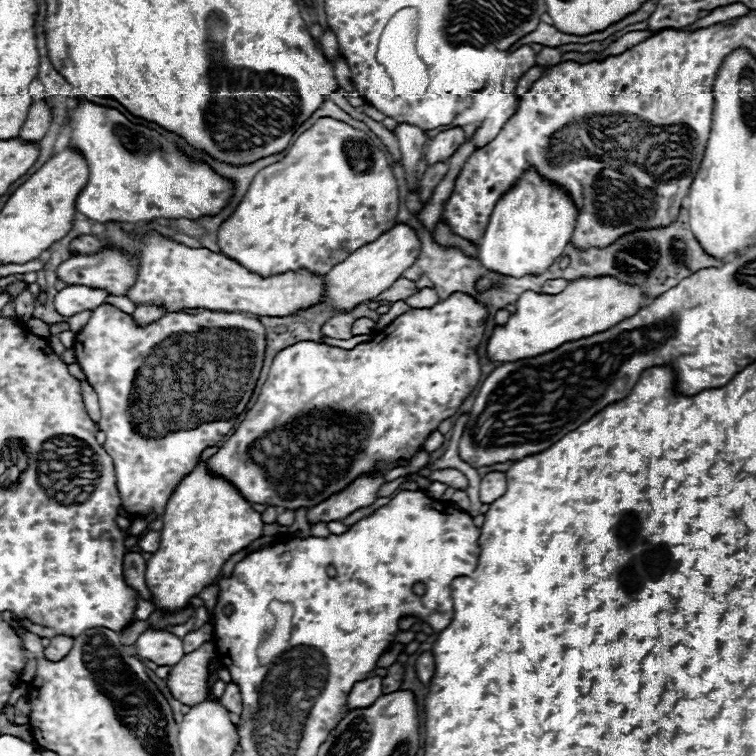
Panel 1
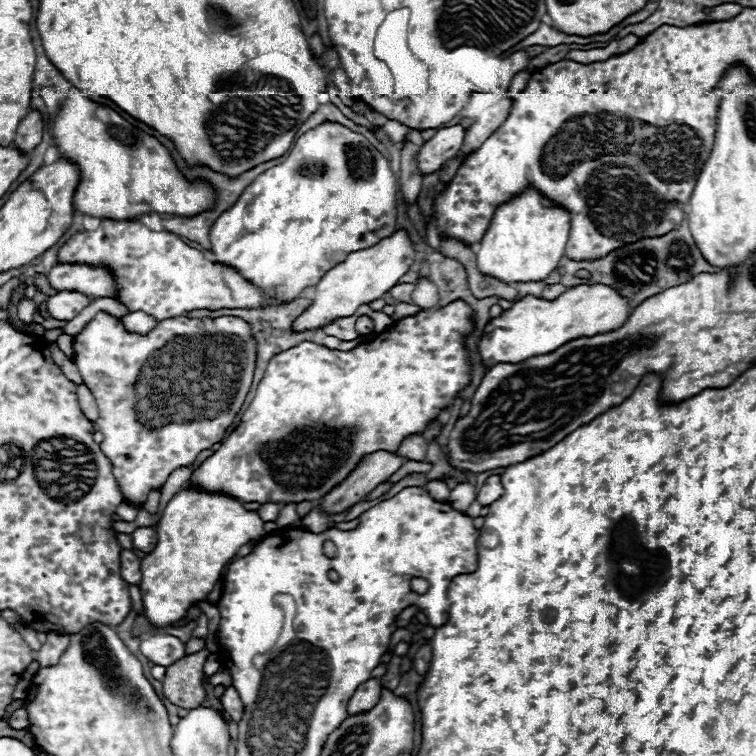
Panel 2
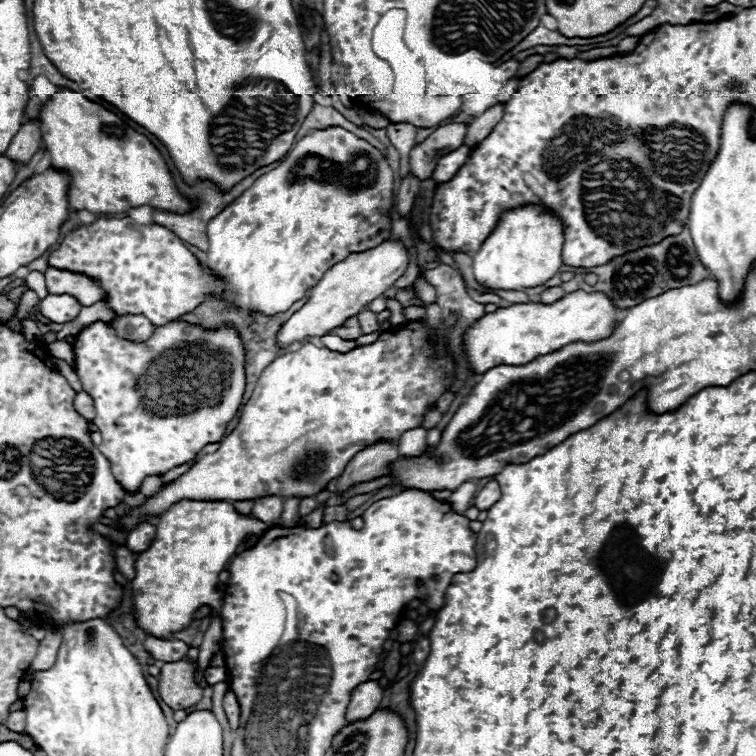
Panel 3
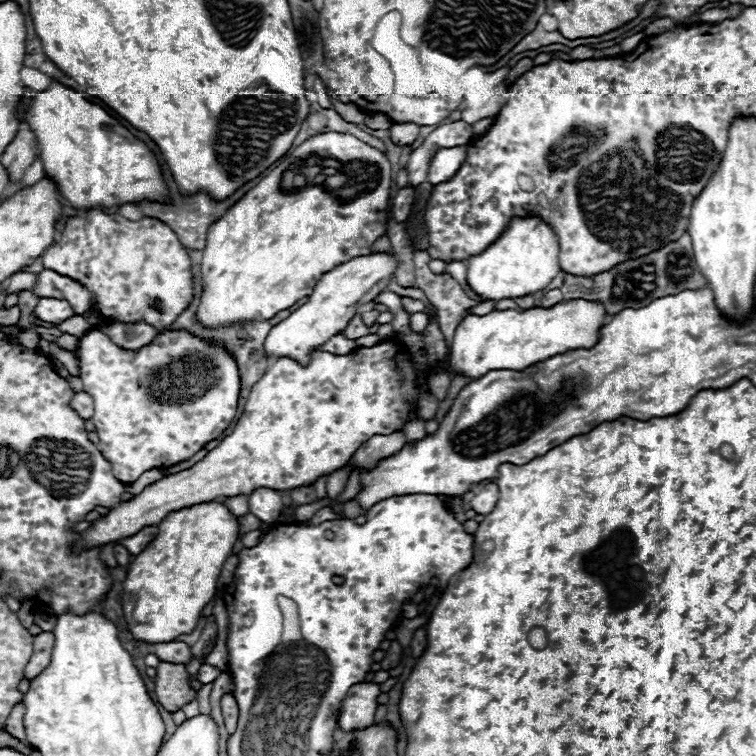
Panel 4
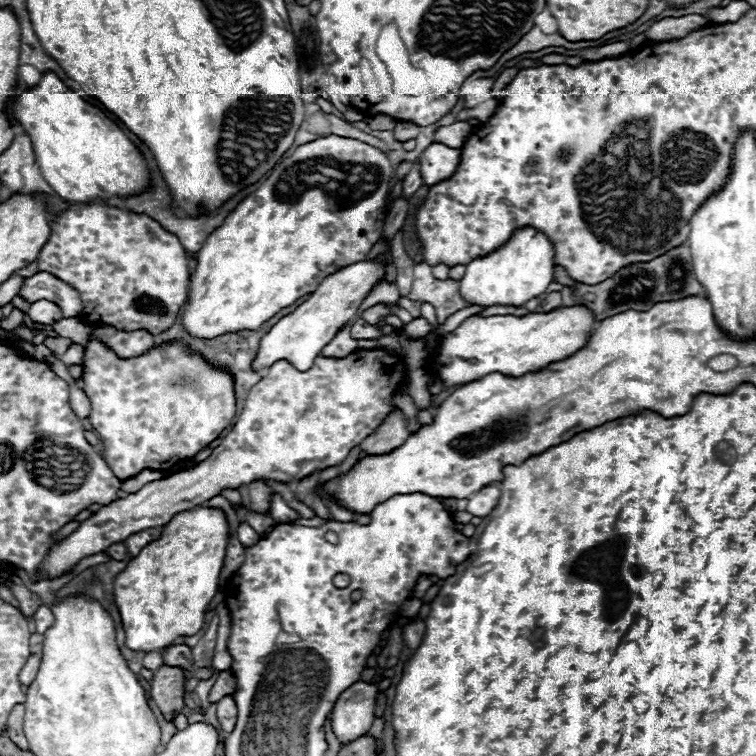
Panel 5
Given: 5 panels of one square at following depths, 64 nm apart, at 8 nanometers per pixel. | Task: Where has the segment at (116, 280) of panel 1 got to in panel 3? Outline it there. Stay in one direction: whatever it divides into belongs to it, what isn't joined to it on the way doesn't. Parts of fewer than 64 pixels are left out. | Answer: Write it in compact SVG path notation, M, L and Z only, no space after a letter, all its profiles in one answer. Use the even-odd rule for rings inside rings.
M48 268L44 272L44 280L48 294L70 294L80 302L80 306L92 306L94 302L104 300L104 292L98 284L82 274Z

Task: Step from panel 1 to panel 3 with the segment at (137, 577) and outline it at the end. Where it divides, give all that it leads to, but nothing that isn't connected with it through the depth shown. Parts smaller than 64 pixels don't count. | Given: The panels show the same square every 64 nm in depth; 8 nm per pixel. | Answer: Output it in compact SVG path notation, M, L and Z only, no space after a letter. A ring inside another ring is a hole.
M118 546L116 552L114 552L114 558L116 558L116 564L118 564L120 572L122 572L128 580L132 580L132 578L134 578L134 562L136 562L134 554L132 554L126 546Z

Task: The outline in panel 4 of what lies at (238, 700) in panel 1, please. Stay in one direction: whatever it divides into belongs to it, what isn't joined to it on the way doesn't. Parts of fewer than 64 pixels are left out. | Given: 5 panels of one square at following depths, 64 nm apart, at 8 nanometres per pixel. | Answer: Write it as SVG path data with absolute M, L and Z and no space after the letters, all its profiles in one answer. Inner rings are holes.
M226 694L226 696L222 696L220 708L222 708L222 716L224 716L226 730L232 734L232 732L236 730L236 722L238 722L238 704L236 704L234 696L232 696L232 694Z

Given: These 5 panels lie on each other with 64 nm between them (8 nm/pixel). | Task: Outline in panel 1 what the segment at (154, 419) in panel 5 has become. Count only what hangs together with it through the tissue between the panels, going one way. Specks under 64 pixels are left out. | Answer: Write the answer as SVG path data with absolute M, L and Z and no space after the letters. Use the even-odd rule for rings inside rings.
M108 304L92 312L88 324L76 334L74 352L88 384L98 394L102 410L98 428L106 434L102 446L114 460L124 510L138 516L150 510L164 512L174 486L194 468L200 452L220 442L244 412L262 370L264 350L264 326L240 312L170 312L146 328L134 326L130 314Z

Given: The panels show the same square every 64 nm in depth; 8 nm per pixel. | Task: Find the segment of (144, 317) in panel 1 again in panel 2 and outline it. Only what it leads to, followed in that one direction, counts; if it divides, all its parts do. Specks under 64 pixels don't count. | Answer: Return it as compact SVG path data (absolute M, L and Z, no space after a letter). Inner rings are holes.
M140 310L140 312L126 314L122 318L122 324L124 324L124 330L130 334L148 334L156 326L156 320Z

